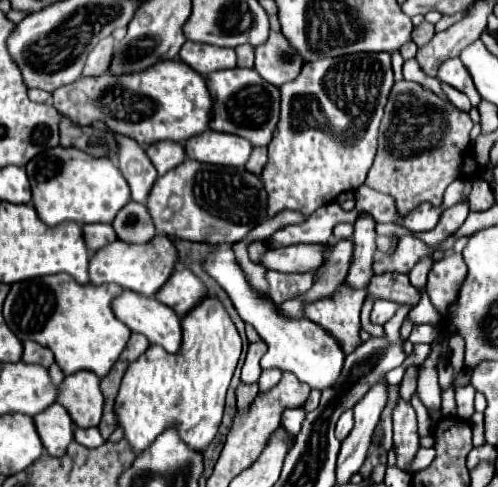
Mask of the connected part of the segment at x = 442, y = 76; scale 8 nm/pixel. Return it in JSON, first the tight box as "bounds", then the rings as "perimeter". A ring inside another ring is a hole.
{"bounds":[438,59,482,107],"perimeter":[[[446,59],[438,69],[438,79],[442,83],[448,83],[448,85],[456,87],[458,91],[466,93],[474,107],[480,103],[482,97],[476,93],[476,89],[474,89],[476,85],[472,85],[472,77],[470,77],[468,69],[464,69],[464,63],[460,59]]]}

